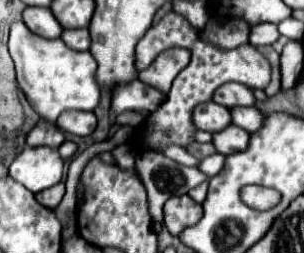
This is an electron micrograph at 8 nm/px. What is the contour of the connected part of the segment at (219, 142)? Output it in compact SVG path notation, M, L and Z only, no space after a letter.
M230 124L230 128L224 128L222 132L216 132L212 136L212 144L216 148L218 154L234 154L234 152L240 152L248 146L248 140L250 140L250 134L234 124Z

